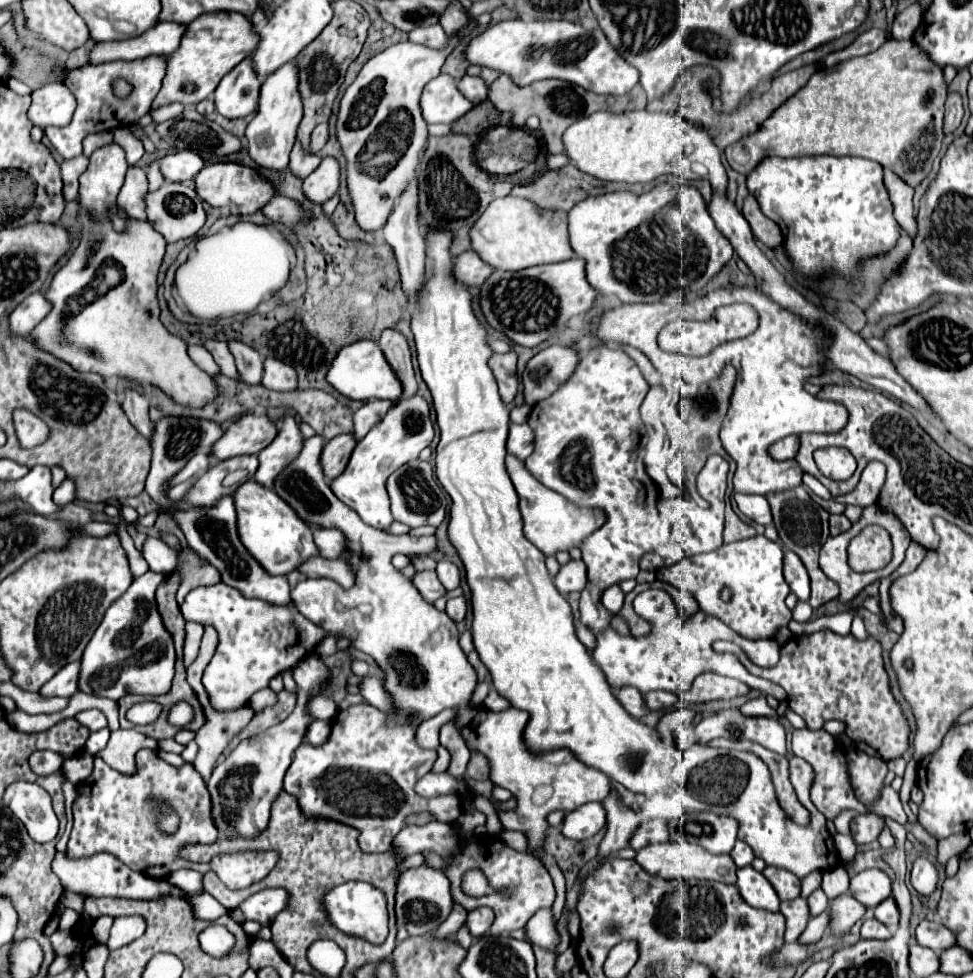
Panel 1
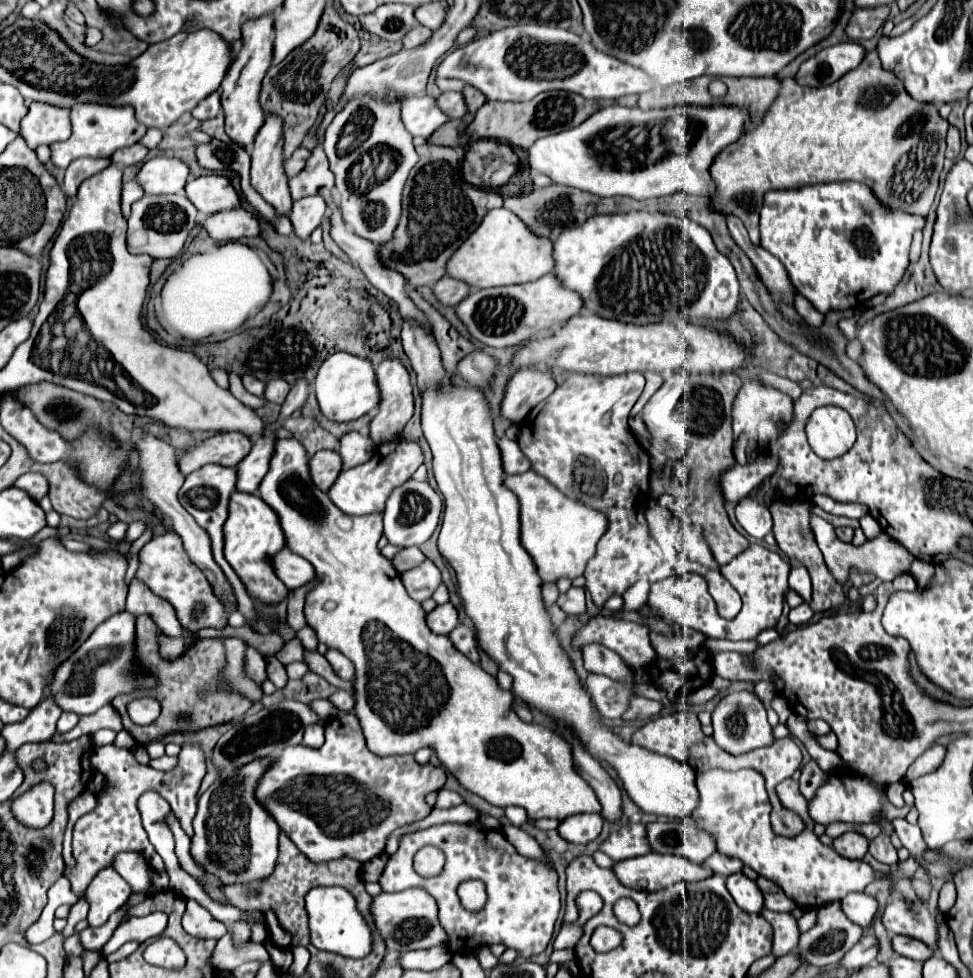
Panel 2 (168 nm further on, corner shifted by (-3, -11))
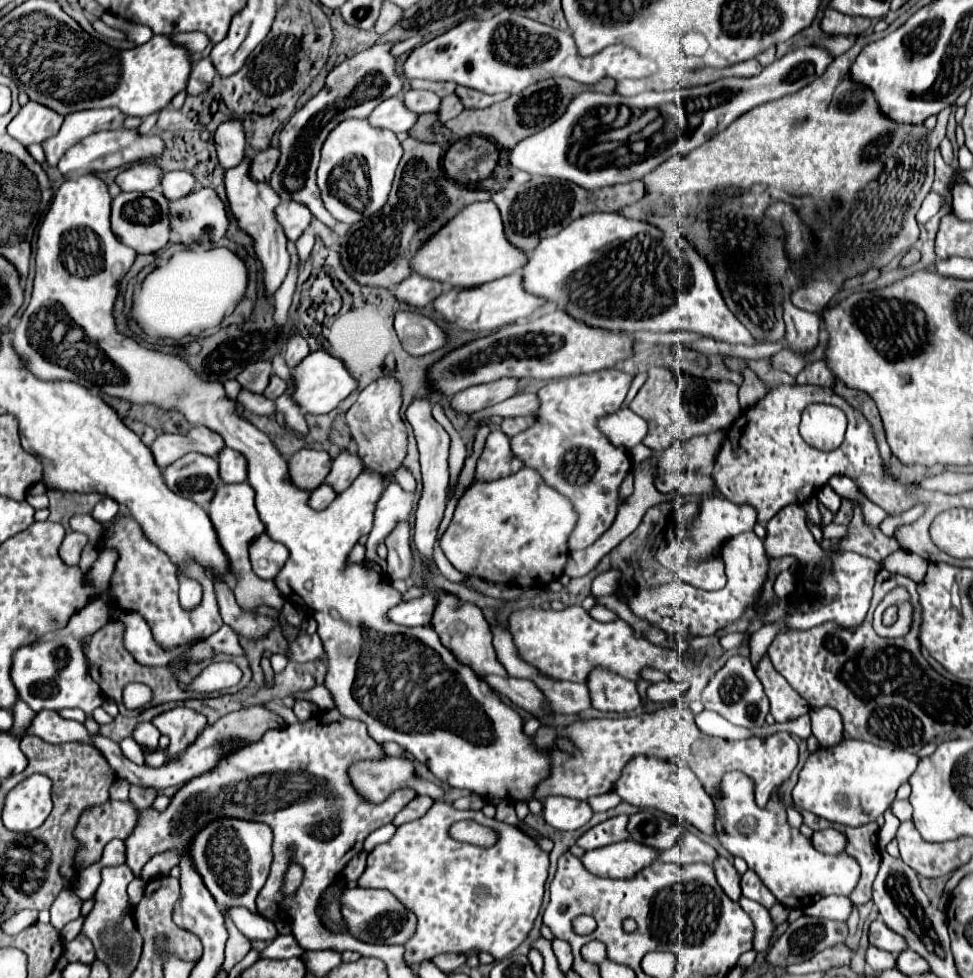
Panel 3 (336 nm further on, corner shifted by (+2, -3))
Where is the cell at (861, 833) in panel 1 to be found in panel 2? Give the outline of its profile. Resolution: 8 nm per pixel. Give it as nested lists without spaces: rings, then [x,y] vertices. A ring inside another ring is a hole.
[[[844,833],[834,839],[832,847],[848,859],[862,859],[868,853],[868,841],[860,833]]]

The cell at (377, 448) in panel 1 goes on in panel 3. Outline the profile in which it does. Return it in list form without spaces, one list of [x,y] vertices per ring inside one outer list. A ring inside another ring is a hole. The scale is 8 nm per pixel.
[[[319,485],[313,493],[311,493],[311,499],[309,499],[309,505],[315,507],[315,509],[325,509],[333,499],[337,499],[337,491],[331,487],[331,485]]]

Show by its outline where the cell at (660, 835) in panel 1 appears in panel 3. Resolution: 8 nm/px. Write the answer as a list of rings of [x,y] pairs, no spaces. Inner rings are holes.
[[[627,815],[611,817],[603,823],[591,827],[583,837],[577,839],[577,845],[583,847],[585,851],[591,851],[591,849],[599,849],[599,847],[605,847],[605,845],[611,845],[611,843],[627,841],[629,839],[627,821],[629,821]]]

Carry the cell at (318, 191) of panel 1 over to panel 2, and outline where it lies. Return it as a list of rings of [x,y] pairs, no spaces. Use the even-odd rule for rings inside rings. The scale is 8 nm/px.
[[[318,195],[294,201],[294,207],[290,211],[290,221],[294,225],[296,237],[308,239],[310,233],[322,223],[324,213],[326,213],[326,203]]]

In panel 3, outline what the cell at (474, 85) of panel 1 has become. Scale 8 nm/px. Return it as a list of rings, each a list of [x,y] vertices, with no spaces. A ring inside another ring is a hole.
[[[405,91],[403,101],[407,109],[413,109],[415,113],[427,113],[439,109],[441,97],[435,95],[433,91]]]

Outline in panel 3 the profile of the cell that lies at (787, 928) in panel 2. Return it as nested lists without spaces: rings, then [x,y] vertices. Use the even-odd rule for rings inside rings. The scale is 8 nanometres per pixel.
[[[741,897],[739,899],[739,905],[751,915],[751,919],[755,921],[755,945],[753,949],[757,953],[767,953],[769,947],[771,947],[771,939],[773,939],[773,933],[777,929],[777,925],[773,923],[769,911],[759,905],[757,901],[751,901],[747,897]]]

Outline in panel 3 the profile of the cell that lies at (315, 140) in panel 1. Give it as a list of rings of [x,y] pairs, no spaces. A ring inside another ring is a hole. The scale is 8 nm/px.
[[[269,147],[269,149],[265,149],[265,151],[255,153],[253,163],[251,163],[251,177],[253,177],[255,181],[269,181],[271,173],[273,173],[277,161],[279,161],[279,155],[281,155],[281,153],[279,153],[279,149],[275,149],[275,147]]]

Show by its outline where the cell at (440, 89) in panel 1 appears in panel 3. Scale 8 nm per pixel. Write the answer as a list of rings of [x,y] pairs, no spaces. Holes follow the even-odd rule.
[[[391,97],[391,99],[383,101],[369,115],[369,121],[375,127],[385,127],[385,129],[391,129],[393,133],[401,133],[401,131],[409,131],[415,125],[417,117],[419,117],[419,113],[409,111],[401,97]]]

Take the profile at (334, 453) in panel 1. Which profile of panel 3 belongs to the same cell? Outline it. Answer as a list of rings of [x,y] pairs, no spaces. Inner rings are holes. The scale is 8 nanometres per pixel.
[[[311,447],[301,449],[289,459],[291,479],[299,489],[317,489],[331,469],[331,457],[327,451],[317,451]]]

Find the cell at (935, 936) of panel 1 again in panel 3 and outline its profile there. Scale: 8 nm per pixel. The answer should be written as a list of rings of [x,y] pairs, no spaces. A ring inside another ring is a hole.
[[[881,919],[871,923],[869,941],[871,941],[871,945],[885,949],[885,951],[891,951],[891,953],[901,953],[903,949],[907,949],[907,941],[903,937],[899,937],[895,931],[887,929],[887,925],[883,925]]]

